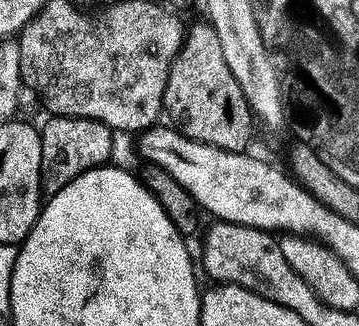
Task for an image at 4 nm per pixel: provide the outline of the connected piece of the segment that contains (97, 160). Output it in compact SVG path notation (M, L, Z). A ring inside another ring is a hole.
M68 116L47 119L42 134L42 190L47 197L55 196L64 186L76 182L93 168L105 168L114 156L113 128L95 120L71 120Z

